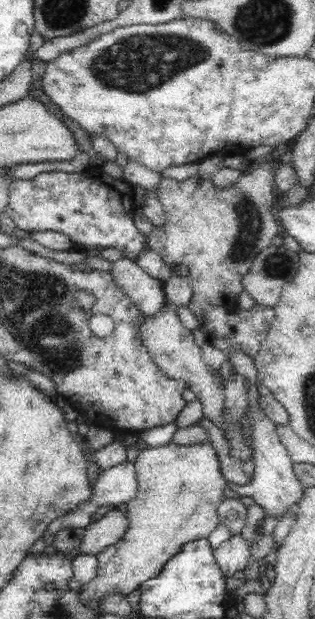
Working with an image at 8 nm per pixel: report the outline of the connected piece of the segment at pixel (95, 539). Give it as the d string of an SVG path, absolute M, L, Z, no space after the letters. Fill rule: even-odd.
M114 507L108 511L97 523L90 523L85 530L82 545L77 551L69 551L66 556L73 559L78 555L99 555L109 549L111 545L117 545L123 535L127 533L130 523L126 514Z

